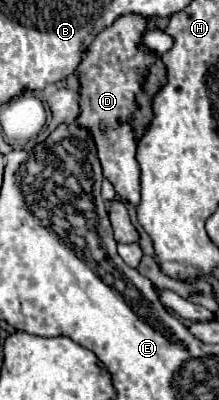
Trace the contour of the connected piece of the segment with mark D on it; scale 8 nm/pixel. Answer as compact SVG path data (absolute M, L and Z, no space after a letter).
M119 16L93 40L93 44L85 50L81 64L77 66L81 114L75 118L75 124L91 134L97 146L103 176L113 184L119 198L135 208L139 204L141 168L135 158L137 136L131 126L131 116L137 108L137 94L141 92L145 72L157 60L157 54L141 44L147 24L149 20L145 16Z

